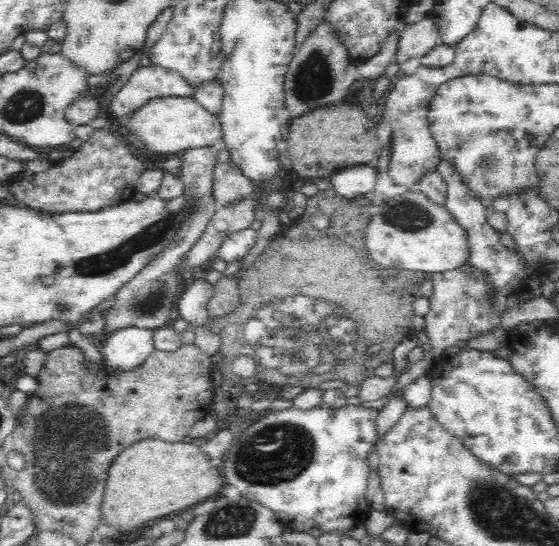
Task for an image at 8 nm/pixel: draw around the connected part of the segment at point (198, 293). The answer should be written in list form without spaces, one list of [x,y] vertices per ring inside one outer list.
[[[202,267],[202,270],[197,271],[196,281],[182,293],[182,297],[176,304],[182,319],[188,323],[190,329],[206,328],[211,319],[208,306],[213,297],[212,284],[204,280],[204,269]]]

